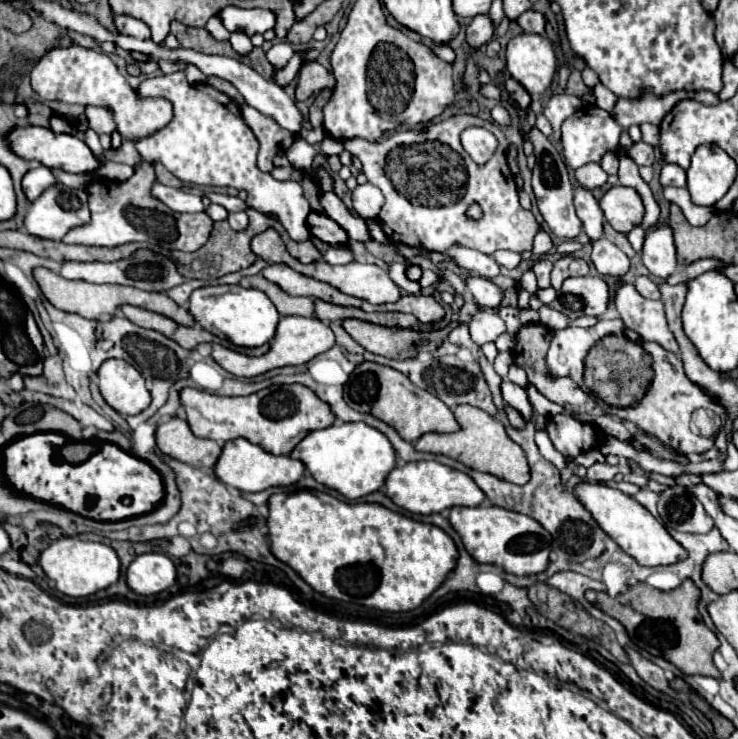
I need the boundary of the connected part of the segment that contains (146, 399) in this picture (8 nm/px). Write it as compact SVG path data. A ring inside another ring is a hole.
M107 359L97 375L103 399L117 413L137 415L151 405L151 393L145 387L145 379L123 359Z

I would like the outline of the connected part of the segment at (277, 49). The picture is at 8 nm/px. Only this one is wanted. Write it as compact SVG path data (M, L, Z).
M279 41L275 43L269 51L267 51L267 61L275 67L275 69L281 69L287 65L287 61L295 55L293 47L287 43L287 41Z

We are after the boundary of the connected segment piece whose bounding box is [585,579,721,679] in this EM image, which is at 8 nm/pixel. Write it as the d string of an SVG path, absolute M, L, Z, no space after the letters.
M691 579L681 583L681 587L677 587L675 591L667 591L667 593L647 583L637 583L613 599L607 593L597 593L597 591L587 591L585 597L607 615L621 621L629 631L629 637L639 645L639 649L651 651L653 655L657 655L659 651L663 659L671 661L685 675L699 673L715 679L721 677L719 669L713 663L713 653L719 649L719 639L703 623L699 615L697 603L701 599L701 591Z

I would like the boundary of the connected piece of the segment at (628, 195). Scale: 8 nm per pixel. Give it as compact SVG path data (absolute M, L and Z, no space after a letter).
M615 185L599 201L607 221L619 233L629 233L643 219L643 203L631 187Z

